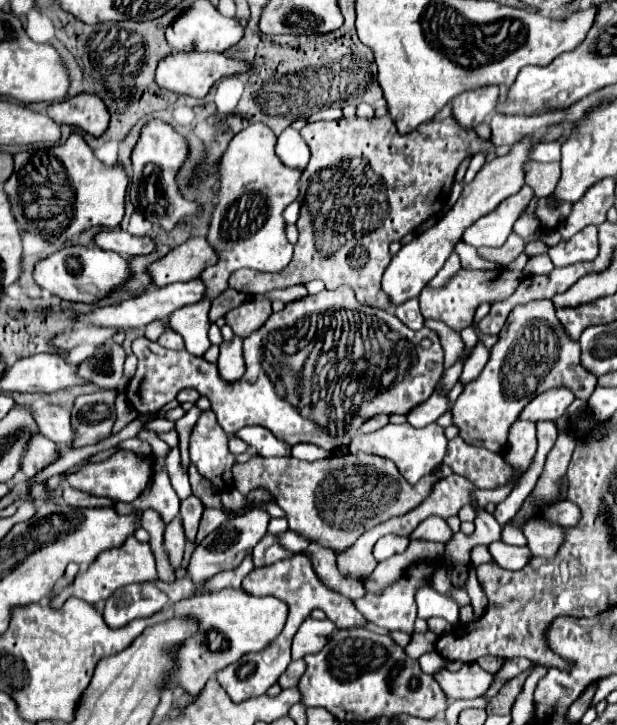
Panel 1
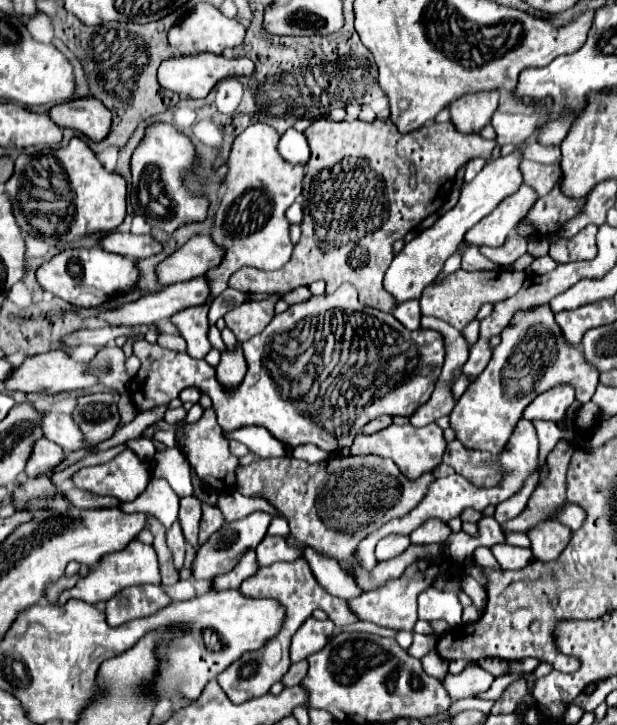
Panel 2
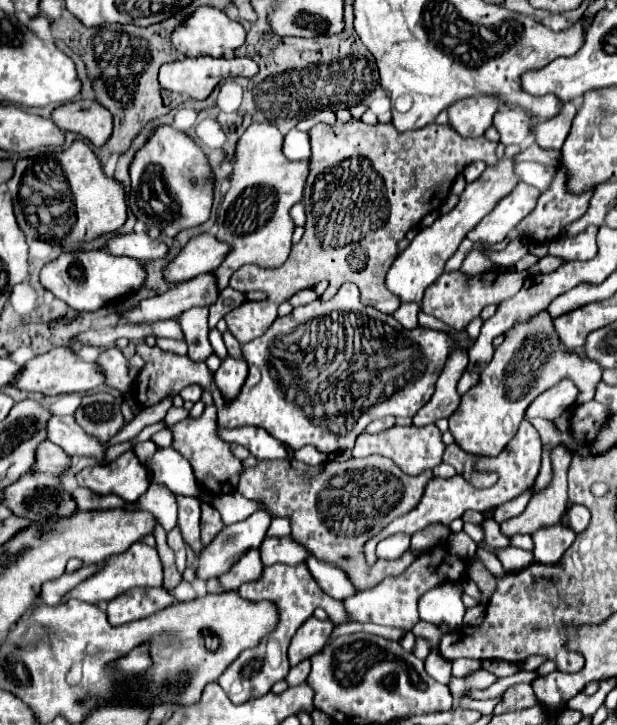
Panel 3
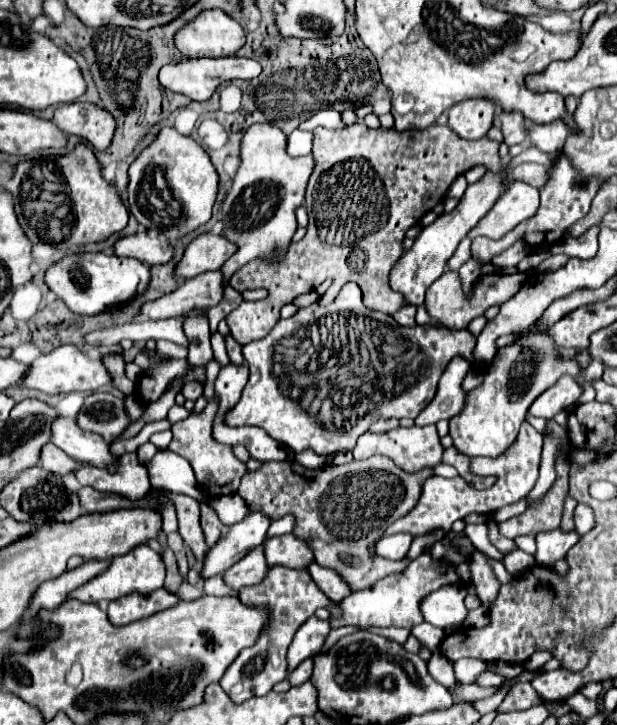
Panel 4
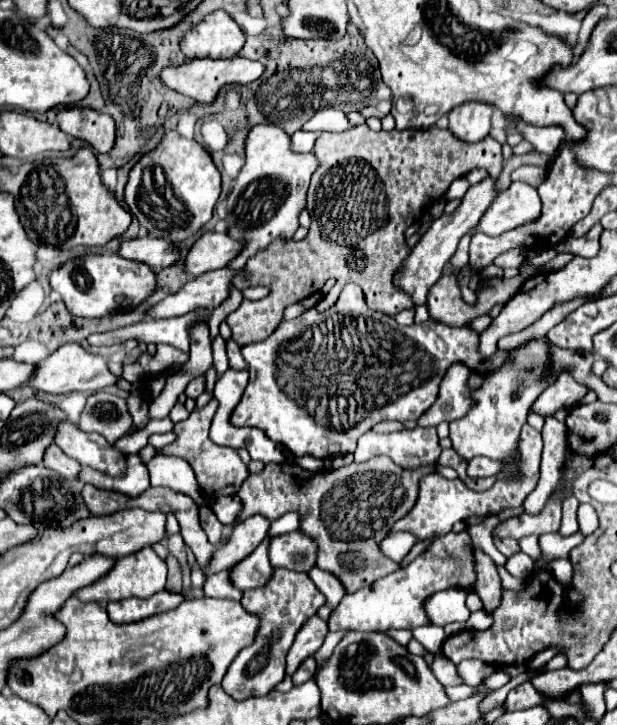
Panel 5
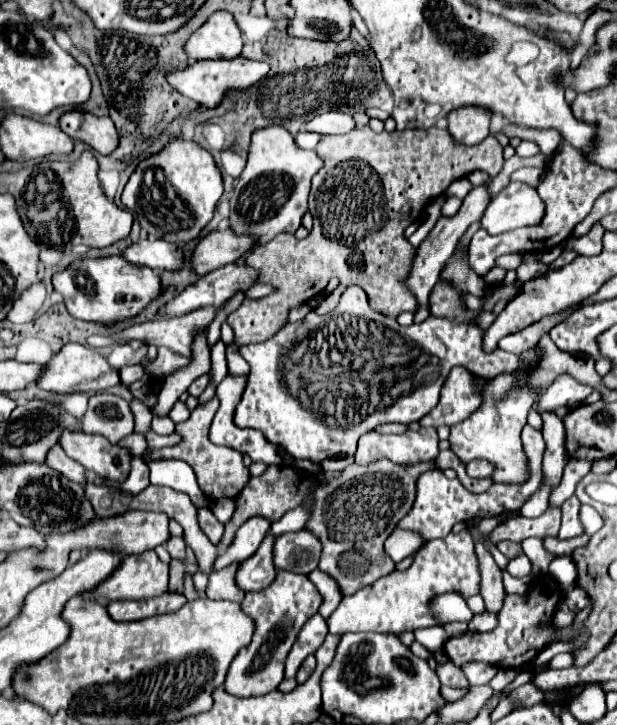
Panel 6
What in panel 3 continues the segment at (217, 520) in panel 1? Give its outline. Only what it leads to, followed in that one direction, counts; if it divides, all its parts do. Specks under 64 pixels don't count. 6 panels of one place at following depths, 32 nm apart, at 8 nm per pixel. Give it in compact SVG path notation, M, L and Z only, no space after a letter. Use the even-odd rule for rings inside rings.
M202 504L202 542L204 546L208 546L216 534L222 530L222 520L220 520L220 514L216 508L212 508L210 504Z

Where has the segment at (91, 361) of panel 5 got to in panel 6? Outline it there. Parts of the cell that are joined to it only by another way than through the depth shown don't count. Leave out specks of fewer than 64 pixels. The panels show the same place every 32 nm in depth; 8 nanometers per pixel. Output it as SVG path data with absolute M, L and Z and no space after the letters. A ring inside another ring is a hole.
M66 344L58 354L54 354L54 358L48 362L44 374L40 376L40 380L36 382L42 390L50 390L50 392L86 392L86 394L94 394L94 392L102 392L108 390L112 386L120 384L120 372L114 370L108 360L82 344Z

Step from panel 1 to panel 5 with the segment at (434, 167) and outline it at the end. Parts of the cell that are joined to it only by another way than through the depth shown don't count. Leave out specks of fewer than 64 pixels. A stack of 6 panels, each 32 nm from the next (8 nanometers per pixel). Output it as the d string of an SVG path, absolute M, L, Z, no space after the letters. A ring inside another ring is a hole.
M366 124L364 126L354 126L354 128L350 128L348 132L340 132L340 134L336 134L336 132L322 132L322 134L318 134L318 140L316 140L316 146L314 146L314 152L316 152L316 156L318 156L318 160L320 160L320 168L314 172L314 176L312 176L312 182L310 182L310 190L308 190L308 212L310 212L310 216L312 216L312 226L310 226L310 232L308 232L308 236L304 238L304 240L300 240L300 242L296 242L296 240L284 240L284 238L276 238L266 250L262 250L262 252L256 252L248 262L246 262L246 266L244 266L244 272L252 272L252 276L248 276L248 286L252 286L252 284L266 284L268 288L270 288L270 294L264 298L264 300L260 300L260 304L266 304L266 312L256 312L254 310L254 314L252 314L252 310L250 310L250 316L236 316L234 320L236 322L228 322L228 326L232 328L232 340L236 340L236 344L238 346L246 346L246 344L250 344L250 342L262 342L262 340L266 340L276 328L278 328L278 324L282 322L282 318L284 318L284 308L288 308L288 306L292 306L292 304L298 304L302 298L306 298L306 296L310 296L310 294L314 294L314 292L318 292L324 284L326 284L326 280L328 278L336 278L336 283L339 285L343 285L343 288L346 284L354 282L364 290L364 294L366 294L366 304L372 308L372 310L378 310L378 312L382 312L382 314L388 314L388 316L394 316L394 314L398 314L398 312L402 312L402 310L406 310L406 308L412 308L414 304L412 304L412 298L404 292L404 290L400 290L398 286L394 286L394 276L396 276L396 272L402 268L402 262L408 258L408 254L410 254L410 246L406 244L406 238L404 238L404 232L406 232L406 228L414 222L414 216L416 216L416 220L424 214L424 210L426 210L426 206L432 206L440 196L444 196L444 192L448 190L448 186L456 180L456 178L460 178L462 174L468 174L470 170L474 170L474 168L484 168L492 178L496 178L500 172L502 172L502 164L504 164L504 160L500 162L500 144L494 140L494 138L490 138L490 136L486 136L484 140L480 140L480 142L476 142L476 144L464 144L462 140L456 140L456 138L452 138L452 132L448 132L448 130L440 130L440 128L436 128L436 126L432 126L432 128L428 128L428 130L392 130L392 132L386 132L386 130L380 130L380 132L374 132L374 130L370 130Z

